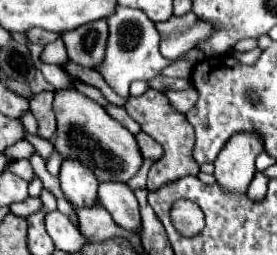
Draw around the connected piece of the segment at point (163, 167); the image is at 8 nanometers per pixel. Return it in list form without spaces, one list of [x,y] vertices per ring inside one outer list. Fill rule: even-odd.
[[[146,90],[142,96],[130,96],[128,98],[128,114],[144,128],[146,134],[150,134],[164,148],[164,156],[156,164],[152,164],[152,168],[148,172],[148,190],[160,188],[162,184],[166,184],[170,180],[178,180],[182,176],[198,174],[200,166],[192,160],[192,148],[194,148],[194,142],[196,142],[194,128],[190,126],[190,122],[186,120],[184,114],[176,112],[170,106],[168,98],[162,92]]]

